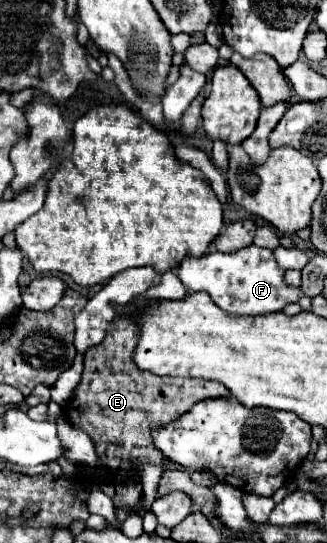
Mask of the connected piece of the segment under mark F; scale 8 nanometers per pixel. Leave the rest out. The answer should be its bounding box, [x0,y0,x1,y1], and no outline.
[178,245,302,315]

